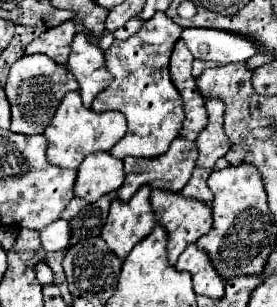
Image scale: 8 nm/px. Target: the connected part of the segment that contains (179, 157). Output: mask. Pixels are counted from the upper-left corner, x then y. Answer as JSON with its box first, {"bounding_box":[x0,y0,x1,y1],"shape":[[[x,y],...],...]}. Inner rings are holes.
{"bounding_box":[116,136,198,200],"shape":[[[180,136],[170,144],[168,152],[158,156],[158,158],[124,158],[124,170],[126,170],[126,180],[122,184],[122,188],[118,188],[116,198],[118,200],[130,200],[134,196],[134,192],[140,186],[150,186],[150,188],[160,188],[160,190],[168,190],[168,192],[180,192],[186,182],[192,176],[194,164],[196,164],[196,156],[198,156],[198,148],[194,142],[182,140]]]}

